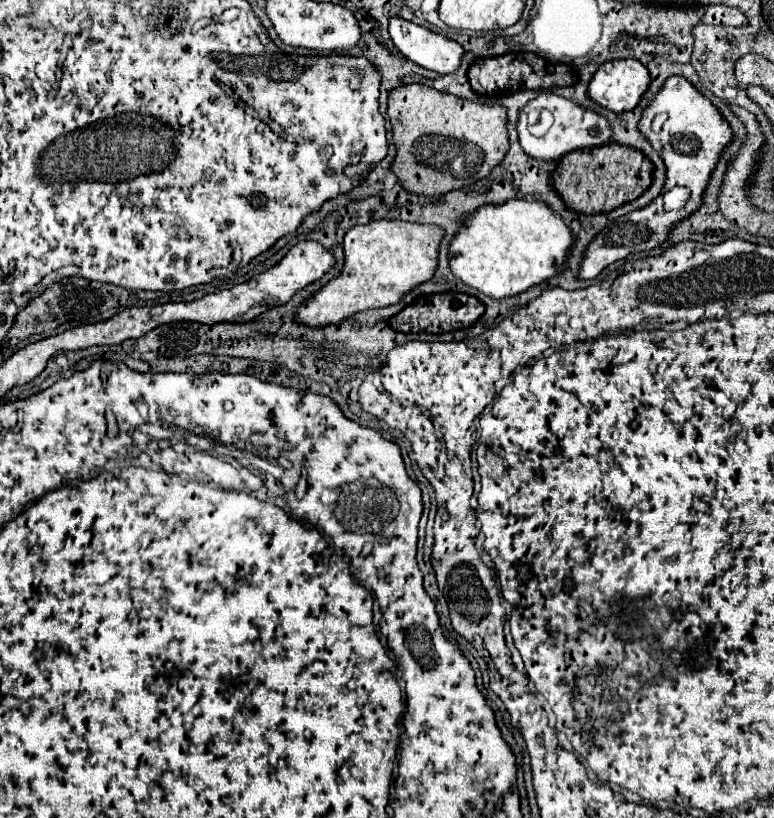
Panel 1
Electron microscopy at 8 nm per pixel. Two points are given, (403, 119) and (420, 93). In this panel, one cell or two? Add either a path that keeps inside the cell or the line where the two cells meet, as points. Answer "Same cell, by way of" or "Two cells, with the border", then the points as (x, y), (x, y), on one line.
Same cell, by way of (414, 108)

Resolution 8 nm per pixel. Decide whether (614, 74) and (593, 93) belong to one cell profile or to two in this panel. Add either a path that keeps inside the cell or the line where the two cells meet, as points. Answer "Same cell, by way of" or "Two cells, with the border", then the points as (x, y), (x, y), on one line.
Same cell, by way of (605, 82)

